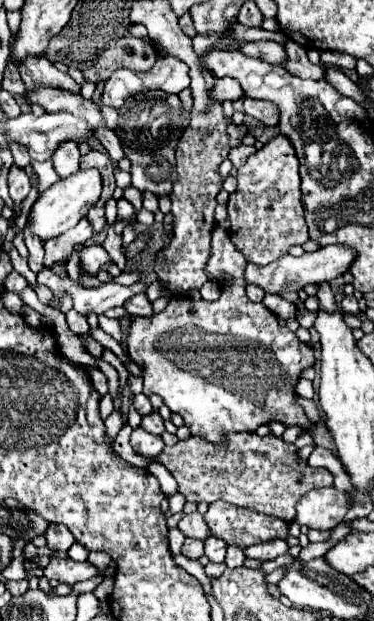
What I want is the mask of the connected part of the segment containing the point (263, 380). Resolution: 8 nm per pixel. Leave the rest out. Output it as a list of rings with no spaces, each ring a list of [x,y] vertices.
[[[214,229],[214,231],[212,231],[210,261],[208,261],[208,267],[206,267],[208,279],[210,279],[210,281],[216,281],[222,273],[228,273],[228,275],[234,279],[232,285],[224,285],[224,287],[222,287],[222,293],[220,293],[220,299],[218,299],[218,301],[212,301],[212,303],[208,303],[208,301],[204,301],[204,299],[192,299],[192,297],[188,297],[188,295],[172,295],[168,307],[166,307],[162,313],[156,313],[154,317],[134,317],[134,319],[130,321],[128,333],[126,333],[128,355],[130,355],[130,359],[140,367],[140,371],[142,371],[144,393],[146,393],[146,395],[148,395],[148,393],[158,393],[158,395],[164,399],[164,403],[170,407],[170,411],[180,413],[180,415],[184,417],[184,423],[186,423],[186,427],[192,431],[192,435],[198,435],[198,437],[202,437],[202,439],[206,439],[206,441],[210,441],[210,443],[222,443],[224,435],[234,433],[234,431],[250,431],[250,433],[254,433],[262,423],[270,423],[270,421],[274,421],[274,419],[280,419],[280,421],[286,423],[286,425],[300,425],[300,427],[304,427],[304,429],[310,429],[310,425],[312,425],[312,423],[308,421],[308,417],[304,415],[302,407],[296,403],[294,385],[296,385],[296,381],[300,379],[300,371],[306,369],[306,367],[310,367],[310,365],[314,363],[314,349],[312,349],[310,345],[302,343],[302,341],[296,337],[296,333],[292,333],[290,329],[280,327],[276,315],[274,315],[272,311],[268,311],[268,309],[264,307],[264,303],[252,303],[252,301],[246,299],[244,283],[242,283],[244,265],[246,265],[244,255],[242,255],[240,251],[236,251],[236,247],[232,245],[232,241],[230,241],[230,237],[228,237],[228,231],[226,231],[226,229]]]

